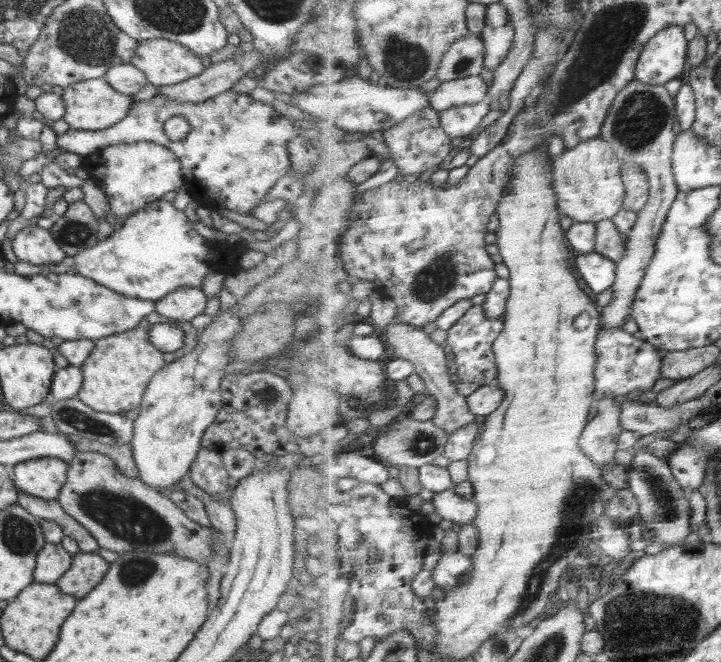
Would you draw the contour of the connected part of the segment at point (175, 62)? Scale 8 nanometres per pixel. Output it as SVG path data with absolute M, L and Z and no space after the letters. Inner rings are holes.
M153 38L138 43L130 63L146 75L150 84L158 87L194 78L206 67L203 58L178 42Z

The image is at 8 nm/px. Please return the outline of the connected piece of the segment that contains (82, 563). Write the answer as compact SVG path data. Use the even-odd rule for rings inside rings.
M84 551L72 555L70 568L62 574L55 585L64 593L74 598L84 598L104 578L109 569L97 552Z

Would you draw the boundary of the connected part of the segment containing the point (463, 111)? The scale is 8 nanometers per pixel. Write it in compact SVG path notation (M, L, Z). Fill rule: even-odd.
M487 100L475 105L456 106L441 111L441 123L450 136L464 138L482 124L493 108Z

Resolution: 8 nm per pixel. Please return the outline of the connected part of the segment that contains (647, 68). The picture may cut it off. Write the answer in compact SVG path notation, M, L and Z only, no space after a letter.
M670 26L645 46L637 68L637 79L654 86L668 84L687 70L686 64L686 32L682 26Z

